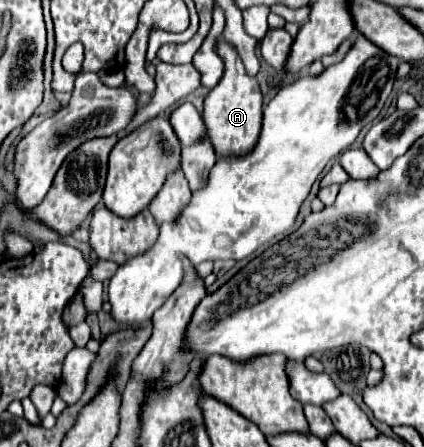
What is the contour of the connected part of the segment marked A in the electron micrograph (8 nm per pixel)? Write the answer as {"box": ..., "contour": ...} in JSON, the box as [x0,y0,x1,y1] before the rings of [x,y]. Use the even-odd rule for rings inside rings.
{"box":[203,38,263,156],"contour":[[[219,38],[215,44],[215,50],[225,64],[225,72],[223,72],[219,84],[205,98],[203,122],[205,122],[209,140],[217,152],[217,156],[247,154],[259,140],[259,132],[261,132],[261,118],[263,118],[261,90],[259,90],[257,80],[245,72],[245,66],[243,66],[237,50],[233,48],[233,44],[229,44],[225,38]]]}

